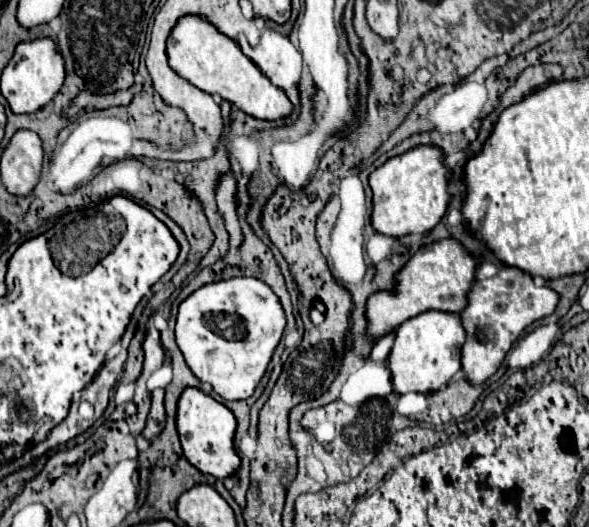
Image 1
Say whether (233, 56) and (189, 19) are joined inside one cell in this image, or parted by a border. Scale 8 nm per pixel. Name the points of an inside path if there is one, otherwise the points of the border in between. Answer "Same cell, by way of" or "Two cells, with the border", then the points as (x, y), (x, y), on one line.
Same cell, by way of (213, 37)

